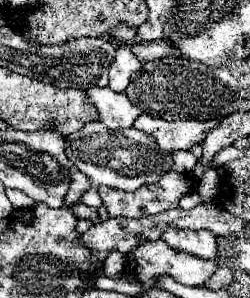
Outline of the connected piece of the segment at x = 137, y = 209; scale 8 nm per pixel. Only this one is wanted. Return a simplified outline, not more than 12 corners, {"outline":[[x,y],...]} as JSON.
{"outline":[[166,172],[136,192],[98,188],[112,218],[178,208],[196,178]]}

